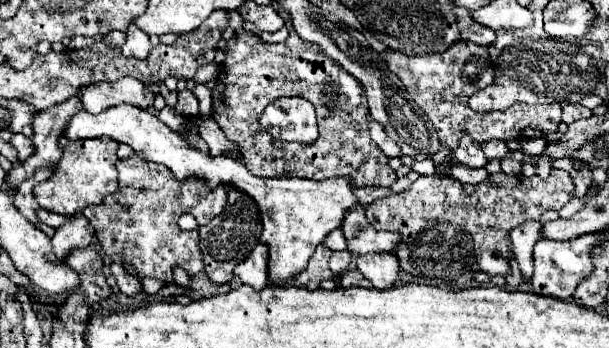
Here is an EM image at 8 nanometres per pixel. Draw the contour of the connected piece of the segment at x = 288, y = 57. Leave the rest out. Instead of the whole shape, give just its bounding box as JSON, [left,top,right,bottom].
[211,29,397,187]

